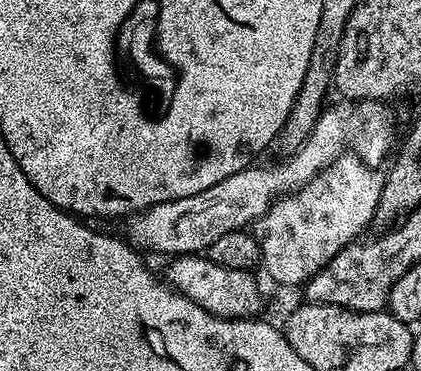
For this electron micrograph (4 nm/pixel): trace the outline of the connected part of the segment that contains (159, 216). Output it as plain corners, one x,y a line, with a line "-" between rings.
355,101
342,104
346,105
332,106
333,104
331,104
329,107
323,108
322,114
318,116
316,127
312,127
312,135
308,135
308,139
295,153
285,154
281,159
278,159
282,161
276,162
275,165
270,165
265,169
264,166
255,164
253,167
241,169
239,173
228,175
228,179
220,179
220,183
208,187
208,191
188,195
184,199
153,205
151,209
144,209
133,214
125,222
125,224
127,223
126,233
124,232
125,240
139,251
151,249
154,253
170,253
169,255
202,255
216,239
219,239
220,235
245,230
249,226
249,221
250,224
257,222
258,218
268,211
268,207
274,201
286,193
295,193
297,189
304,187
304,183
311,181
321,169
331,165
337,157
341,157
344,151
354,147
350,145
356,144
357,141
357,156
361,157
367,165
378,167
378,164
389,155
390,148
392,148
391,153
395,148
394,121
390,118
389,111
385,109
387,106
380,101

